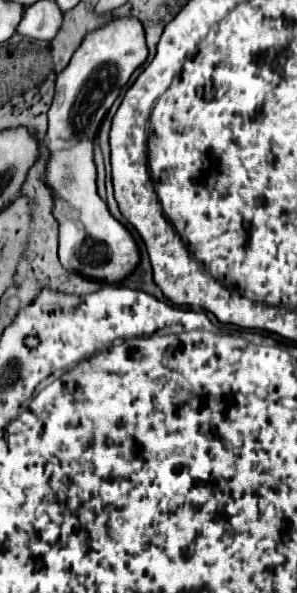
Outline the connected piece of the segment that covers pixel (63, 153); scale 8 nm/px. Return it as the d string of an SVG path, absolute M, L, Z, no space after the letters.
M133 16L113 18L101 28L89 32L81 46L75 50L69 66L57 76L55 98L49 110L49 130L47 130L47 148L51 150L51 158L47 164L47 186L53 190L55 208L53 214L59 222L59 260L67 270L85 274L85 278L107 280L109 284L117 284L125 280L139 264L139 250L131 236L131 232L117 222L107 204L99 198L95 186L95 164L93 164L93 140L97 136L99 124L115 98L119 96L125 82L129 82L131 74L147 60L147 42L143 24Z

